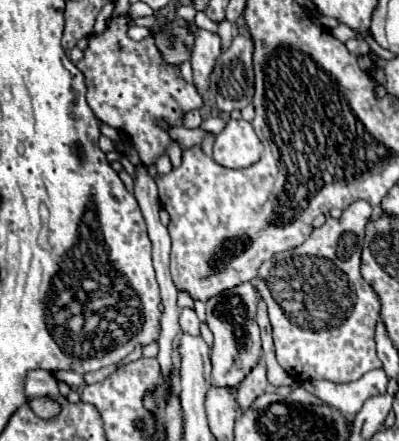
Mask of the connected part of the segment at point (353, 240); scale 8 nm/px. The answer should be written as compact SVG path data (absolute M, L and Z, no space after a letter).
M364 199L348 205L342 211L340 219L328 217L320 229L314 229L312 235L298 247L274 255L266 261L258 273L258 295L264 299L274 331L274 347L278 363L288 371L294 381L312 381L324 379L332 383L350 383L360 379L364 373L382 367L376 345L374 345L374 327L380 313L378 295L360 275L360 255L364 229L372 219L372 205Z

